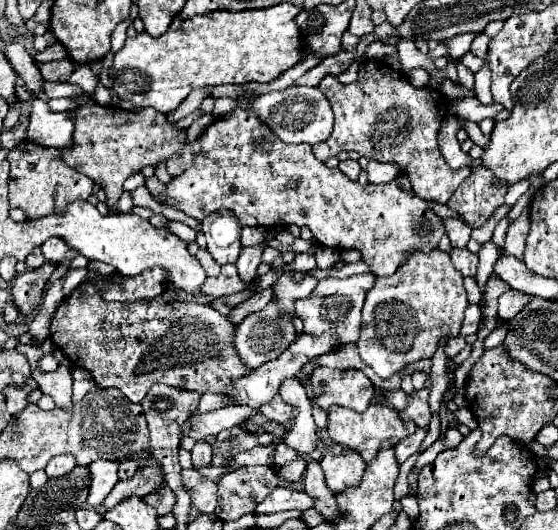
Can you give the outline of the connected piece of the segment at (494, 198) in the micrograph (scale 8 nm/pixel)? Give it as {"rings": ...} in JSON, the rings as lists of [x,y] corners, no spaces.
{"rings":[[[477,166],[473,168],[473,174],[457,188],[447,206],[461,214],[471,228],[479,228],[505,202],[507,188],[509,186],[493,186],[493,172]]]}

